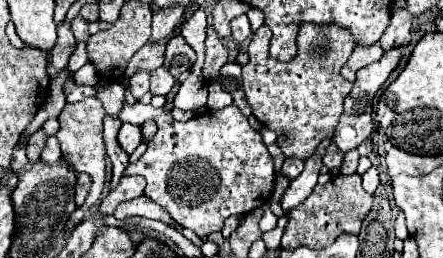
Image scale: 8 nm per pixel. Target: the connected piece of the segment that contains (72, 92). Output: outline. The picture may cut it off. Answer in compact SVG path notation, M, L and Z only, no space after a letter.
M70 77L70 81L66 83L66 99L68 101L80 101L80 99L84 99L84 97L92 97L94 95L94 87L86 87L86 85L74 85L72 83L72 77Z

